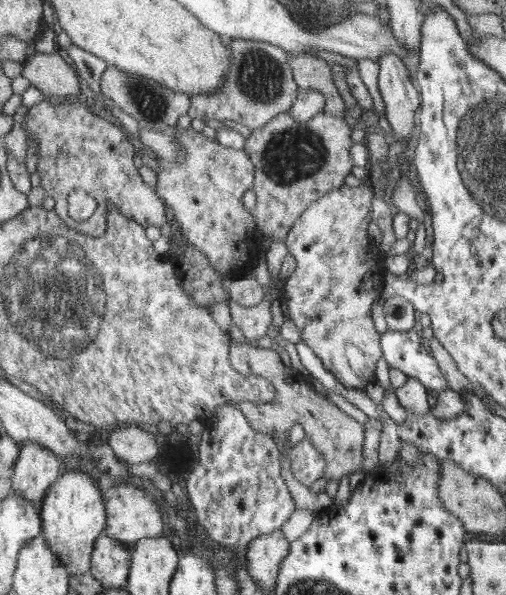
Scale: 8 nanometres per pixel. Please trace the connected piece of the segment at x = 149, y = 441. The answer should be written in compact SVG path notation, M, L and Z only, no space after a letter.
M136 425L116 427L110 433L108 443L116 455L130 465L154 460L160 446L155 434L142 430Z

